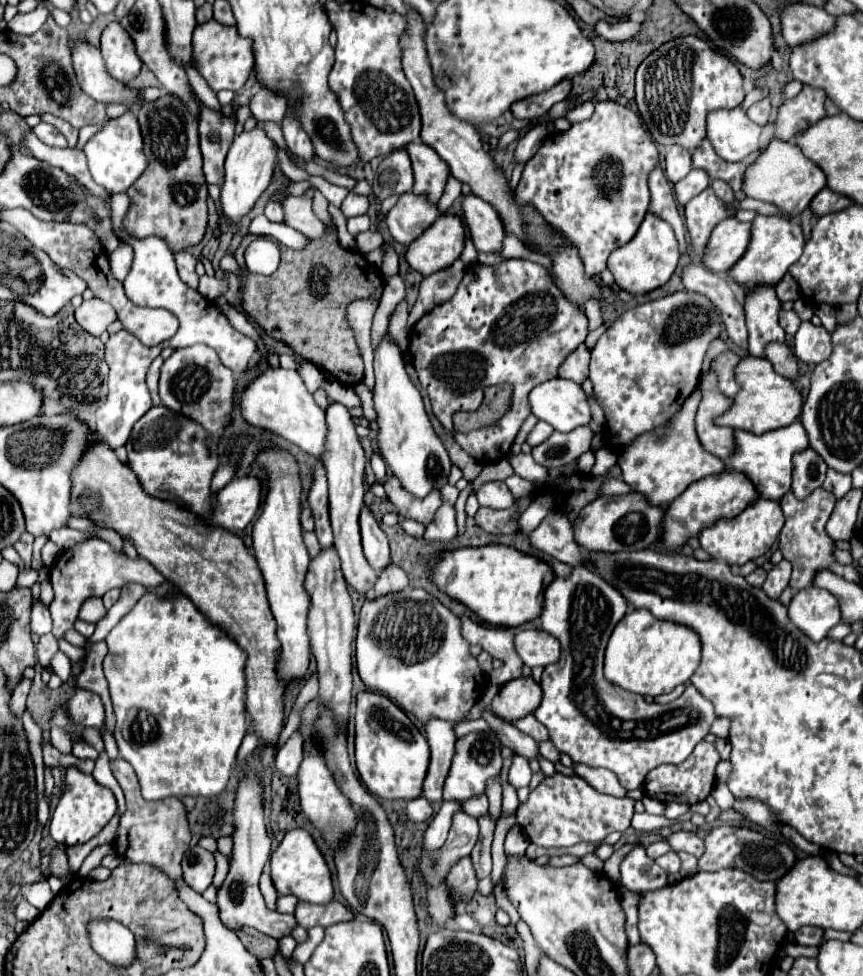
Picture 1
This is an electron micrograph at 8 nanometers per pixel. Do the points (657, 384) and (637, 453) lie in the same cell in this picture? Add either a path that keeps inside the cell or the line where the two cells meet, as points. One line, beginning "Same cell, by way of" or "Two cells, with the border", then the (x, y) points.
Two cells, with the border (619, 455), (626, 448), (629, 448), (640, 436), (654, 433), (659, 429), (665, 429), (665, 427), (673, 423), (684, 402), (696, 388), (700, 387)

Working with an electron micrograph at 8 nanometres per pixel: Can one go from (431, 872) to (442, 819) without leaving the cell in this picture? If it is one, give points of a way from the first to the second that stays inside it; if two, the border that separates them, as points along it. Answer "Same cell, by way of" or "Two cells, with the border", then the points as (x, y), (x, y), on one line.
Two cells, with the border (424, 848), (427, 851), (434, 851), (444, 845), (454, 819), (454, 814), (461, 809)

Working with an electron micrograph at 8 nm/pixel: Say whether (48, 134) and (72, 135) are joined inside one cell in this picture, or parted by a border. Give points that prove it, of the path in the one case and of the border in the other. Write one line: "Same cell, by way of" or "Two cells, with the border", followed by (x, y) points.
Two cells, with the border (42, 121), (51, 124), (52, 126), (55, 126), (59, 130), (59, 133), (62, 133), (66, 137), (66, 140), (68, 141), (68, 147)

